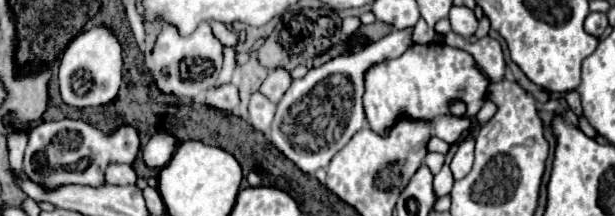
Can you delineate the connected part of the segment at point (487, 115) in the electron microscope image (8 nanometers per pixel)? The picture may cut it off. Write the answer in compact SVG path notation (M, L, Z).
M486 100L486 102L476 115L479 123L478 130L495 115L496 111L496 105L490 100Z

